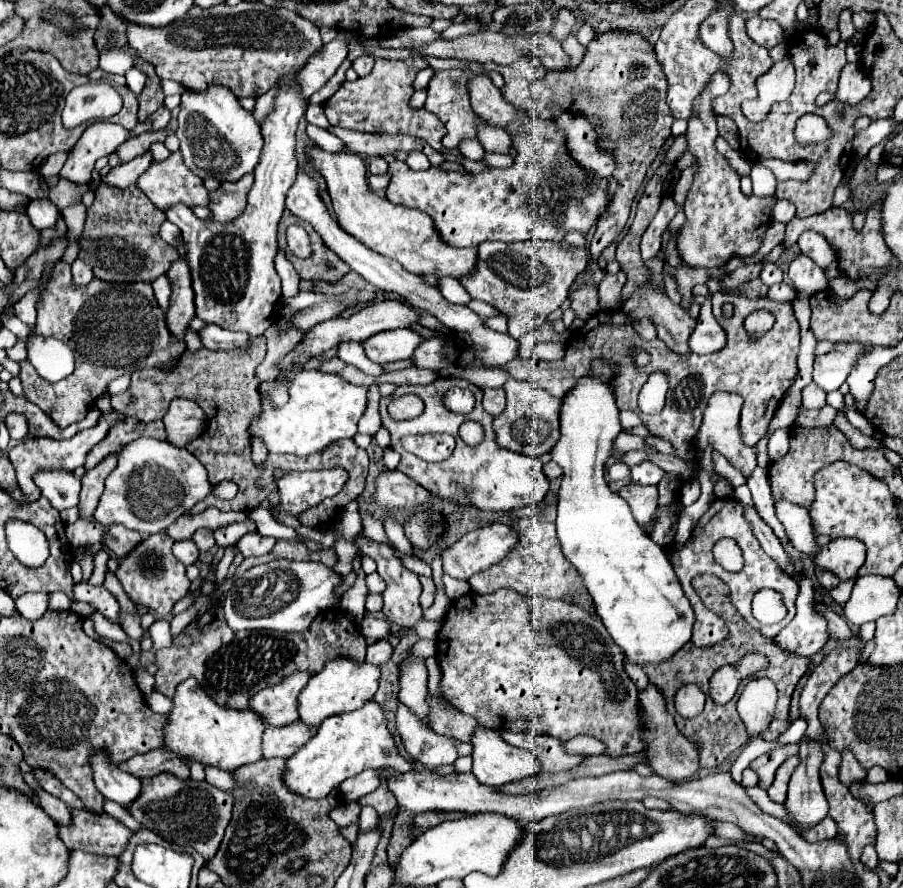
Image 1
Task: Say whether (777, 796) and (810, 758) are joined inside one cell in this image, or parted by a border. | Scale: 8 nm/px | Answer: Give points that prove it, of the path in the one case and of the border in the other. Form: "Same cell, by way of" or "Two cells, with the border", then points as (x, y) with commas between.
Two cells, with the border (784, 804), (788, 794), (788, 783), (790, 782), (793, 772), (795, 772), (795, 770), (799, 767), (800, 764), (800, 758), (798, 755)

